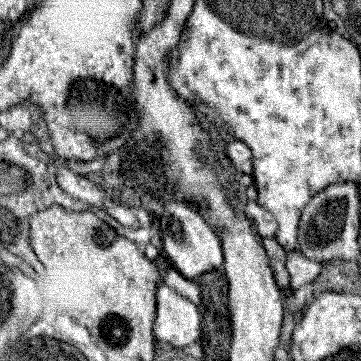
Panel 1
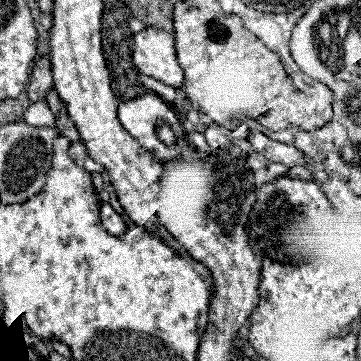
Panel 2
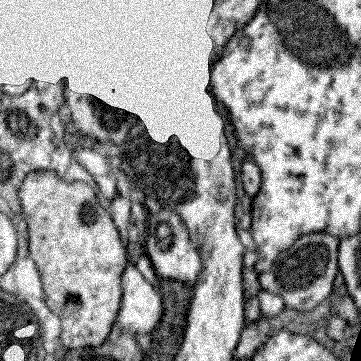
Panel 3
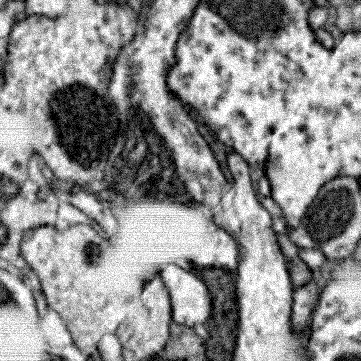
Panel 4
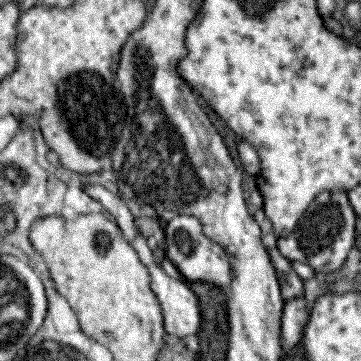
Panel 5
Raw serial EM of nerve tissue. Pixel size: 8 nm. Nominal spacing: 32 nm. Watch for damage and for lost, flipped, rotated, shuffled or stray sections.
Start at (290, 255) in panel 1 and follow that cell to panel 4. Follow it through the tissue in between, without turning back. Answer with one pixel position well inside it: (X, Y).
(315, 260)

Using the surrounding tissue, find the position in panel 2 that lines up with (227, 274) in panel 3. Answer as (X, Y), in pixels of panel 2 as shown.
(89, 122)

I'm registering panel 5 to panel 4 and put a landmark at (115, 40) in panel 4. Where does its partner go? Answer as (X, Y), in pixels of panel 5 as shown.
(124, 28)

